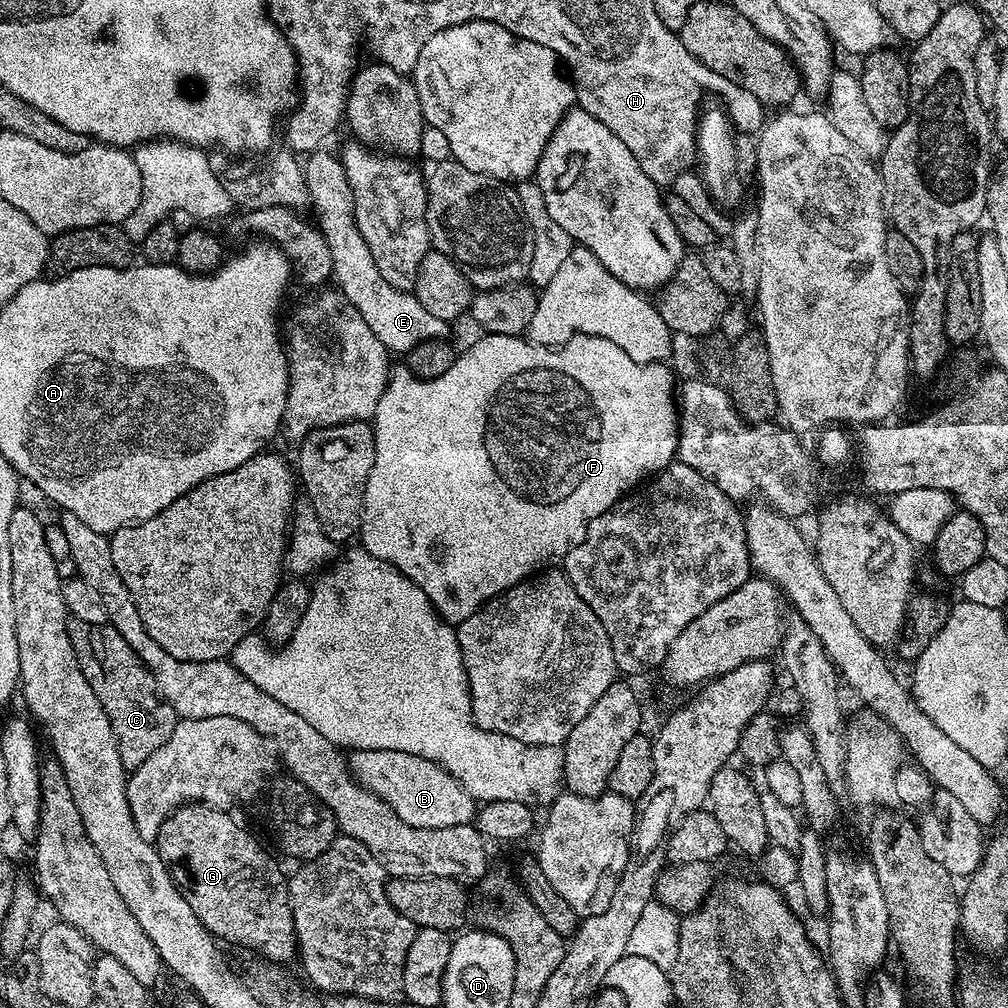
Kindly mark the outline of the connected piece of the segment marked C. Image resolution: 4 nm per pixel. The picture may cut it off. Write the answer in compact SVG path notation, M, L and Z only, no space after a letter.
M69 619L68 633L78 666L82 674L86 674L90 690L94 690L98 702L102 702L102 710L106 710L110 718L118 754L125 769L142 766L142 762L146 762L146 758L150 758L150 754L154 754L154 750L158 750L170 734L174 734L178 719L176 712L154 691L148 667L140 661L138 654L134 654L134 650L130 650L130 642L126 642L126 638L122 638L122 634L118 634L111 624Z

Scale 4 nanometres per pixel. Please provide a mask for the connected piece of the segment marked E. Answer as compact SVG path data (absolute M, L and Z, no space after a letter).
M317 150L303 161L305 184L309 188L311 207L316 208L315 221L333 256L332 277L335 287L362 314L366 326L374 330L374 338L382 342L389 353L407 354L414 346L427 340L443 340L449 334L449 321L430 314L411 291L390 286L382 278L382 270L374 266L374 254L366 246L366 238L358 230L354 218L354 194L350 194L350 182L346 182L346 170L340 164L339 155L332 156L325 150Z

